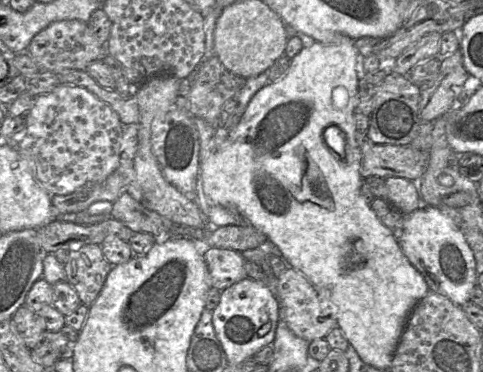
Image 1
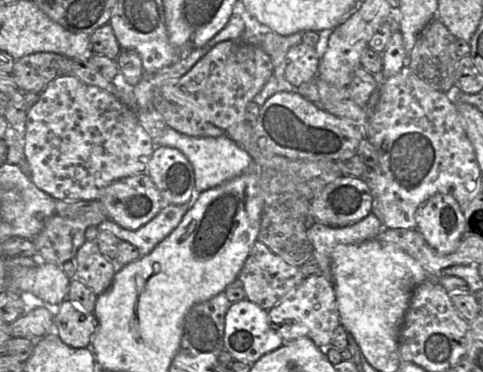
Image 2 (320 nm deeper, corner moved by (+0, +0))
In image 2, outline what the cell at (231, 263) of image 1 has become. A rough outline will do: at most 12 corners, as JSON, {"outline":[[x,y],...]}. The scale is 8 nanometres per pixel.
{"outline":[[257,239],[237,278],[268,311],[305,276]]}

